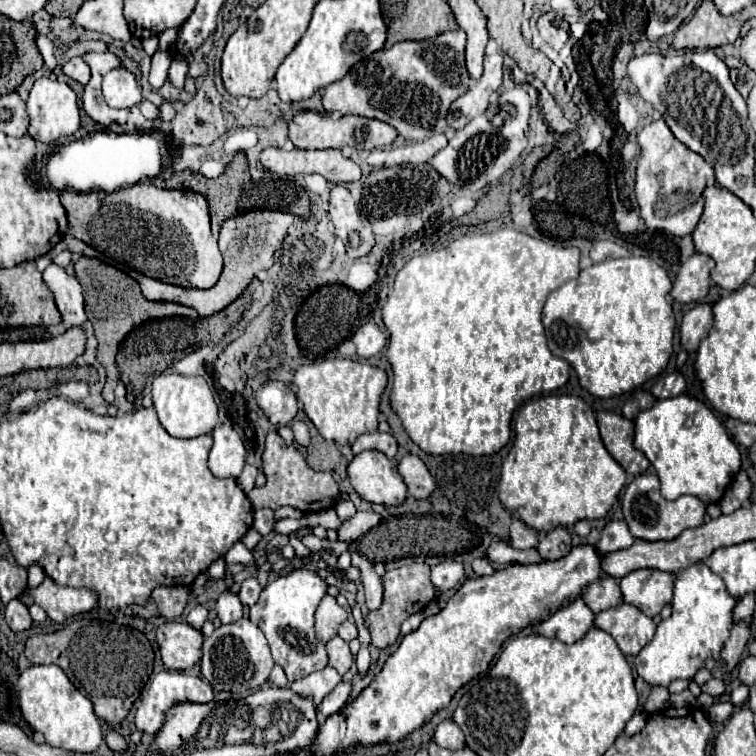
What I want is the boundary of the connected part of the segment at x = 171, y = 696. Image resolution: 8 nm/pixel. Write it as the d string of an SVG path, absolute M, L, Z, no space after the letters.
M160 671L136 711L136 729L154 735L164 719L166 709L178 701L208 703L212 701L212 687L202 677L186 675L182 671Z

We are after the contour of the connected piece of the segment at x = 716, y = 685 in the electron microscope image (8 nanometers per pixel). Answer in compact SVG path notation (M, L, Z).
M712 677L710 681L706 681L706 683L702 685L702 691L708 693L708 695L712 695L712 697L722 697L724 691L726 691L726 685L724 685L722 679L714 679L714 677Z

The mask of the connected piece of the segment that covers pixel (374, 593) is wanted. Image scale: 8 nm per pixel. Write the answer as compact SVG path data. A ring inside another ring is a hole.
M352 553L352 563L362 573L362 585L366 591L366 605L368 609L378 609L382 605L382 579L374 573L374 567L368 559L364 559L360 553Z

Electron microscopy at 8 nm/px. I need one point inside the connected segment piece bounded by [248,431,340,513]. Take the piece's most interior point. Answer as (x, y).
(289, 481)

